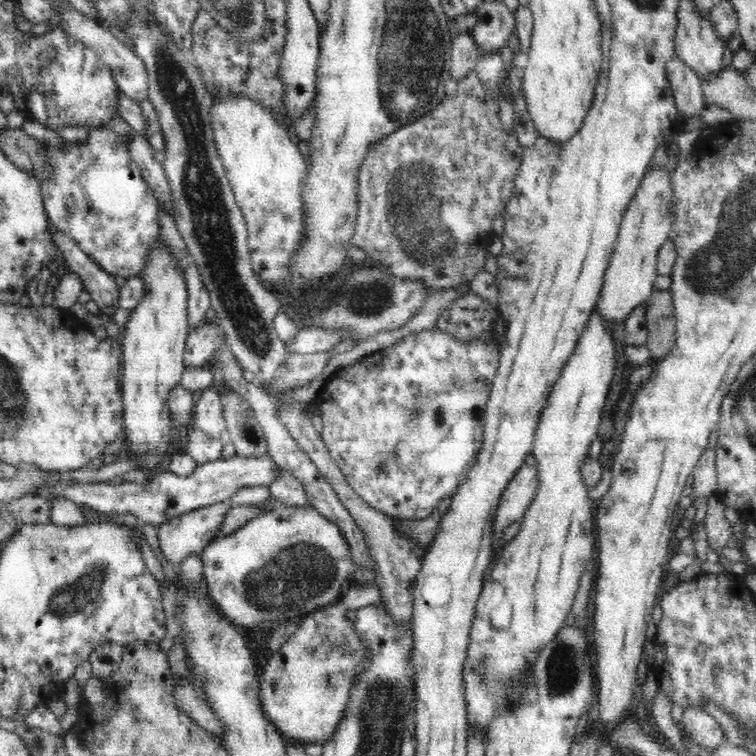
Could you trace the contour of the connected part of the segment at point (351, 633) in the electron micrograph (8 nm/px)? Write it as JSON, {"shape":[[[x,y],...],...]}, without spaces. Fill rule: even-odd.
{"shape":[[[374,583],[372,586],[357,586],[352,584],[345,589],[342,597],[335,603],[314,611],[311,615],[301,619],[298,630],[290,636],[276,652],[270,654],[267,664],[260,670],[260,702],[264,716],[274,727],[292,738],[295,742],[303,744],[305,741],[323,745],[332,738],[340,720],[344,718],[346,704],[350,700],[350,690],[354,682],[364,672],[366,657],[366,643],[358,637],[354,621],[346,617],[347,610],[358,610],[364,606],[380,605],[380,592]]]}

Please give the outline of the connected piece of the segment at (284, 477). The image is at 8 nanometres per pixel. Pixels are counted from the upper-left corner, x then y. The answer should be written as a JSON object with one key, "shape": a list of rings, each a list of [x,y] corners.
{"shape":[[[278,470],[276,479],[271,482],[269,489],[276,497],[275,506],[311,507],[303,484],[286,470]]]}

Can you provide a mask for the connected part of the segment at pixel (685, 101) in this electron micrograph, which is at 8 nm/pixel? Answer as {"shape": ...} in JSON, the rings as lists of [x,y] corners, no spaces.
{"shape":[[[676,55],[666,64],[666,77],[672,87],[674,104],[685,118],[698,114],[708,105],[702,92],[700,78],[694,69]]]}

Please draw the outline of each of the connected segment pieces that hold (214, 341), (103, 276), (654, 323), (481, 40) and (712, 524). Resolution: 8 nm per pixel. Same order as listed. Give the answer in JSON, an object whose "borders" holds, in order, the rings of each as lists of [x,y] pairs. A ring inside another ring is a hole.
{"borders":[[[[206,321],[201,327],[194,328],[189,332],[185,346],[184,363],[186,368],[204,368],[206,363],[212,362],[214,354],[225,344],[225,341],[227,341],[225,333],[216,324]]],[[[50,218],[49,233],[54,239],[56,248],[65,260],[66,269],[76,273],[82,279],[82,285],[90,293],[100,312],[112,318],[112,314],[118,310],[118,284],[114,275],[104,271],[86,251],[82,251],[78,243],[52,224]]],[[[655,290],[646,302],[648,337],[645,346],[653,358],[664,358],[676,344],[676,322],[670,290]]],[[[483,1],[477,6],[478,22],[472,27],[471,37],[474,39],[478,52],[482,55],[490,52],[498,52],[508,40],[512,31],[515,30],[515,14],[506,8],[503,1]]],[[[717,495],[710,496],[707,500],[707,512],[705,515],[705,530],[709,550],[727,546],[732,534],[730,522],[726,519],[726,504],[720,502]]]]}

